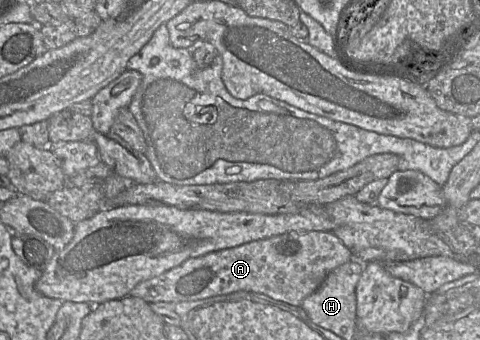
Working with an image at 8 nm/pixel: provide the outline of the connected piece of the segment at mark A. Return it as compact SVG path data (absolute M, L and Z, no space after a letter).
M291 231L189 258L156 277L140 282L128 296L141 298L149 304L177 303L247 291L300 306L307 296L321 286L332 270L351 260L354 260L352 251L333 232Z

